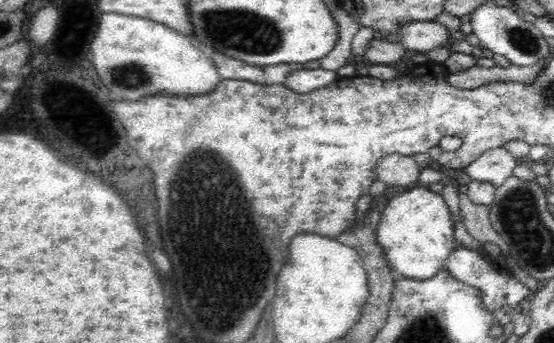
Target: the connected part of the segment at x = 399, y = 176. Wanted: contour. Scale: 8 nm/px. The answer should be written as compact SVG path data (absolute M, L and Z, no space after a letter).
M390 154L382 158L376 166L378 180L389 186L411 186L419 182L421 169L413 156Z

